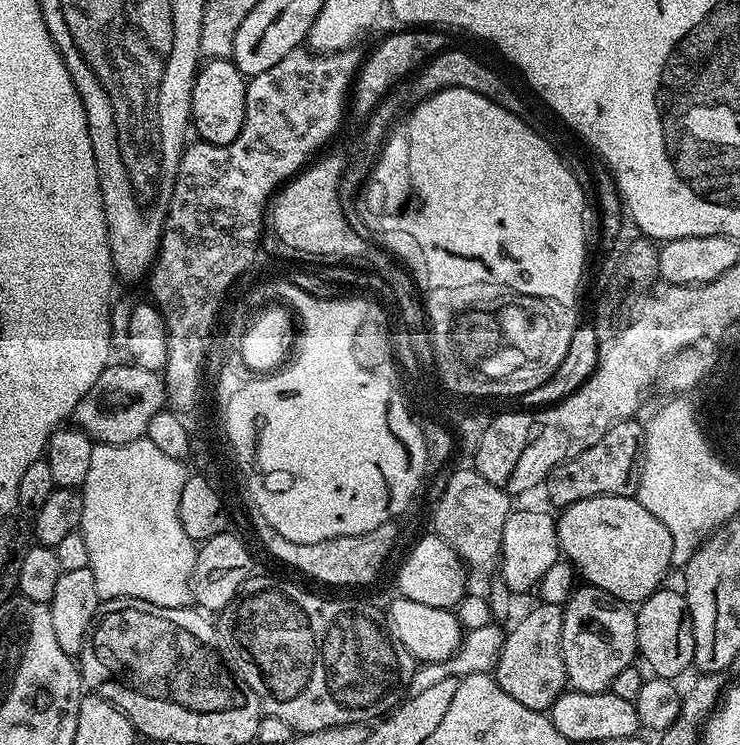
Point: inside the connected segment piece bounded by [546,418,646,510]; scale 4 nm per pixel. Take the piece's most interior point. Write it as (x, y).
(604, 470)

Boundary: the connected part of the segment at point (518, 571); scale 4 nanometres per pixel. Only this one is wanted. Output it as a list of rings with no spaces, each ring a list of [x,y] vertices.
[[[517,507],[506,518],[506,526],[502,526],[502,546],[498,557],[499,577],[514,594],[528,592],[539,585],[540,579],[556,560],[561,559],[562,553],[556,520],[548,512],[539,512],[536,508]]]

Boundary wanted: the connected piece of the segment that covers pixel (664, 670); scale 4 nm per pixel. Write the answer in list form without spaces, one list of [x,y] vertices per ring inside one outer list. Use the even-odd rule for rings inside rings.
[[[662,586],[650,598],[646,598],[636,608],[636,647],[639,655],[644,656],[644,660],[653,669],[651,670],[657,676],[666,676],[669,678],[680,678],[687,668],[693,667],[694,658],[694,630],[692,629],[692,619],[688,613],[688,600],[683,591],[676,592],[669,586]]]

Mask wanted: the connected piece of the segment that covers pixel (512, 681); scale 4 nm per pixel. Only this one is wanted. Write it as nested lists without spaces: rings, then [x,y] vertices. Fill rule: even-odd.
[[[543,602],[537,603],[537,605],[537,608],[530,609],[512,629],[510,627],[507,629],[494,675],[502,686],[502,690],[506,690],[506,694],[510,694],[510,698],[522,702],[522,706],[530,706],[530,710],[547,713],[566,688],[566,670],[560,653],[562,608],[559,604],[545,604]]]

